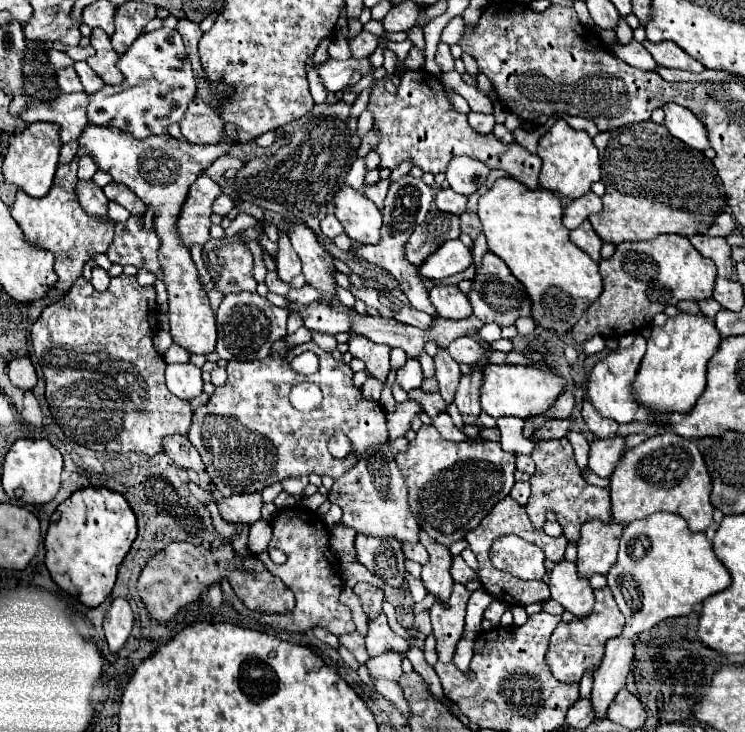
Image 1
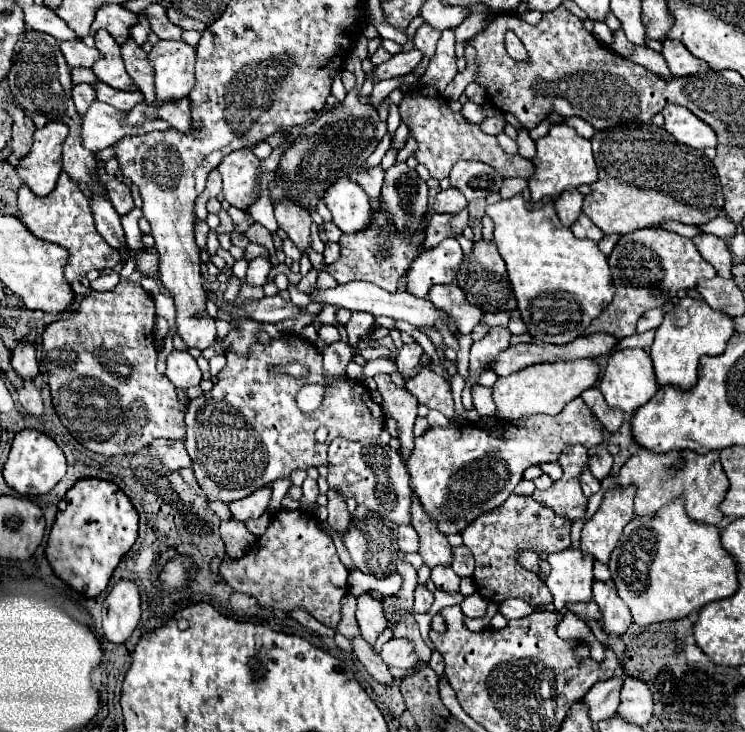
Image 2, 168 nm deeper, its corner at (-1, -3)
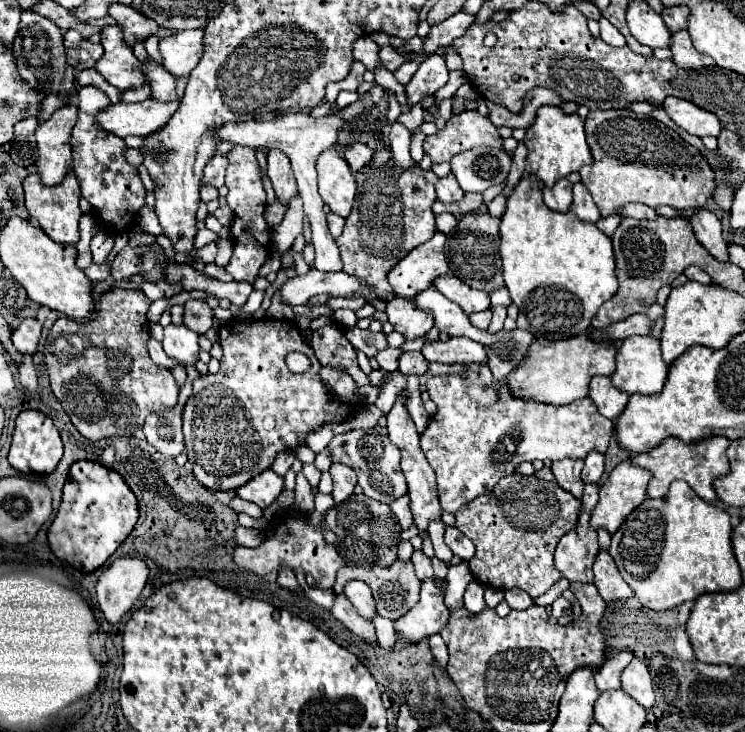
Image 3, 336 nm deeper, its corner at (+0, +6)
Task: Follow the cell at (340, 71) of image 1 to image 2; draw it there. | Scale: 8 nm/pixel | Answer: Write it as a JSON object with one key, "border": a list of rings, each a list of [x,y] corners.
{"border":[[[412,49],[408,53],[398,53],[390,61],[376,65],[370,73],[366,73],[366,81],[378,83],[382,79],[392,79],[396,75],[408,75],[414,71],[414,67],[420,63],[420,59],[422,59],[422,55],[416,49]]]}

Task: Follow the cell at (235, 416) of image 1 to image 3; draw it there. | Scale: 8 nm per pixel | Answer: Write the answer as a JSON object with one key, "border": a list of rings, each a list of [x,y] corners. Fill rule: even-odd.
{"border":[[[231,320],[219,330],[219,342],[223,346],[221,368],[217,374],[201,374],[193,382],[193,394],[183,412],[185,452],[193,464],[195,478],[211,490],[235,490],[247,484],[259,472],[271,468],[279,450],[293,450],[305,444],[311,430],[317,430],[329,422],[343,422],[355,408],[339,402],[329,394],[319,378],[319,360],[311,346],[301,338],[295,322],[287,320]],[[289,352],[303,352],[311,360],[307,372],[295,374],[287,368],[285,356]]]}

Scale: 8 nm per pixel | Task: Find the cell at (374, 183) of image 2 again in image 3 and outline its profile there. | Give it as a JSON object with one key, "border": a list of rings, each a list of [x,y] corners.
{"border":[[[357,142],[355,146],[349,146],[347,150],[345,150],[345,160],[347,160],[347,164],[349,164],[349,168],[353,170],[353,172],[359,172],[371,158],[373,158],[373,148],[369,148],[367,144],[361,144],[361,142]]]}

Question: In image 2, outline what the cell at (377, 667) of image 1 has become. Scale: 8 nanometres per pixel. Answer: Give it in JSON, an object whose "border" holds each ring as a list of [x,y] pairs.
{"border":[[[390,639],[388,643],[384,643],[382,647],[382,659],[388,667],[398,667],[398,669],[408,669],[416,665],[416,655],[414,655],[414,647],[410,641],[406,639]]]}

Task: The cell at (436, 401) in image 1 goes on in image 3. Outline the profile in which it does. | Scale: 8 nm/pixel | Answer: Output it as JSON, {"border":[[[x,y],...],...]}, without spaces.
{"border":[[[465,364],[467,372],[463,374],[439,374],[439,376],[433,376],[429,382],[427,382],[427,392],[431,396],[431,400],[437,404],[437,412],[435,416],[431,416],[431,422],[427,426],[427,430],[421,434],[421,450],[427,458],[427,462],[431,464],[431,468],[435,470],[437,474],[437,486],[439,486],[439,500],[441,500],[441,508],[445,512],[451,512],[455,514],[463,504],[471,502],[473,498],[477,498],[479,494],[487,494],[503,476],[515,472],[515,468],[519,466],[519,462],[533,462],[533,460],[561,460],[561,458],[585,458],[591,450],[597,450],[601,454],[607,452],[607,446],[609,446],[609,440],[613,436],[613,422],[605,416],[599,414],[597,406],[591,402],[591,398],[583,398],[583,400],[575,400],[571,404],[565,404],[565,406],[553,406],[553,404],[539,404],[535,400],[523,400],[523,398],[515,398],[507,386],[507,378],[501,378],[501,380],[495,380],[489,366],[471,366],[471,364]]]}

